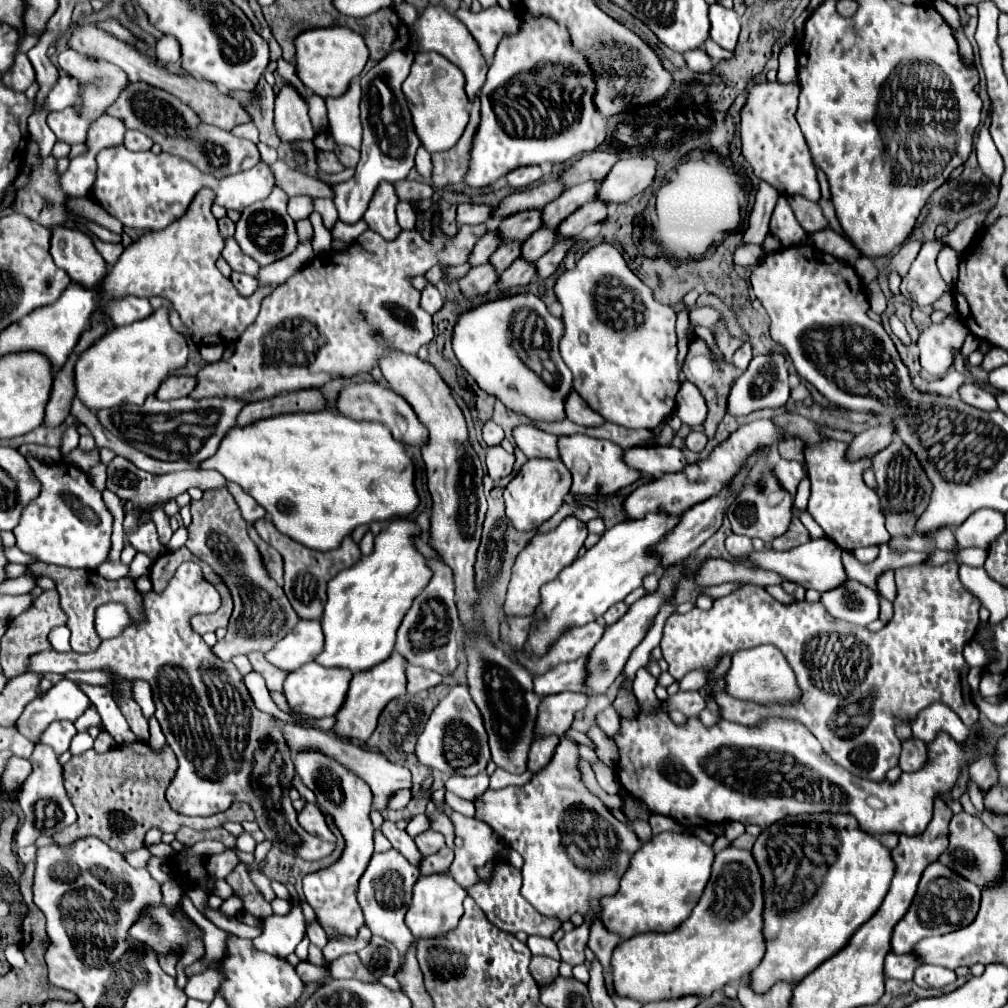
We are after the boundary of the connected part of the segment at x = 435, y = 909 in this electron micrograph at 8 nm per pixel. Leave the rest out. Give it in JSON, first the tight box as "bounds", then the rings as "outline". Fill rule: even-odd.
{"bounds":[405,875,466,939],"outline":[[[426,875],[420,877],[414,885],[414,897],[411,899],[405,916],[405,923],[416,939],[432,939],[432,937],[446,937],[462,917],[462,901],[466,891],[450,877],[450,875]]]}

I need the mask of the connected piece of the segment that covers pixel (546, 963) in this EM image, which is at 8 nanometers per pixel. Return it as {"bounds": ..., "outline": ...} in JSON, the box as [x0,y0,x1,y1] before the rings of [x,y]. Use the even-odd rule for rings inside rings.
{"bounds":[530,957,560,983],"outline":[[[532,957],[530,971],[536,979],[536,983],[550,983],[554,977],[558,977],[558,967],[560,963],[554,961],[552,957]]]}

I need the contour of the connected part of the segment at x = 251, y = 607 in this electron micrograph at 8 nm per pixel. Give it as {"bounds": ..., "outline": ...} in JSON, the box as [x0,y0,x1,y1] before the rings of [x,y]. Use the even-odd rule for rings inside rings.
{"bounds":[188,489,300,661],"outline":[[[208,489],[200,501],[190,503],[190,511],[192,523],[188,527],[188,549],[196,553],[198,559],[208,563],[212,571],[218,573],[218,577],[226,583],[234,599],[234,609],[244,609],[244,613],[232,615],[226,637],[212,647],[212,653],[222,661],[230,661],[240,653],[268,651],[276,641],[286,637],[286,633],[292,631],[300,619],[282,587],[268,577],[260,551],[248,537],[248,525],[242,519],[234,497],[226,489]]]}

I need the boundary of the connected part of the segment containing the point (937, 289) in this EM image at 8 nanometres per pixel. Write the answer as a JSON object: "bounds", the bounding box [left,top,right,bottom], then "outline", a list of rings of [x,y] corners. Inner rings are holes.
{"bounds":[900,239,948,305],"outline":[[[938,239],[926,241],[914,259],[908,275],[902,279],[900,291],[908,301],[914,301],[916,305],[932,305],[948,287],[942,281],[938,269],[936,269],[936,257],[946,245]]]}

